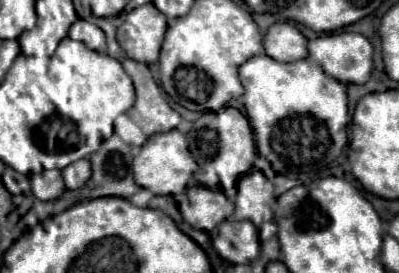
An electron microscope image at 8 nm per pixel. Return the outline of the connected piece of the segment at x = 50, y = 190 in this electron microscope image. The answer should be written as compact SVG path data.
M42 171L40 175L32 175L32 193L40 201L58 199L66 191L60 171Z

